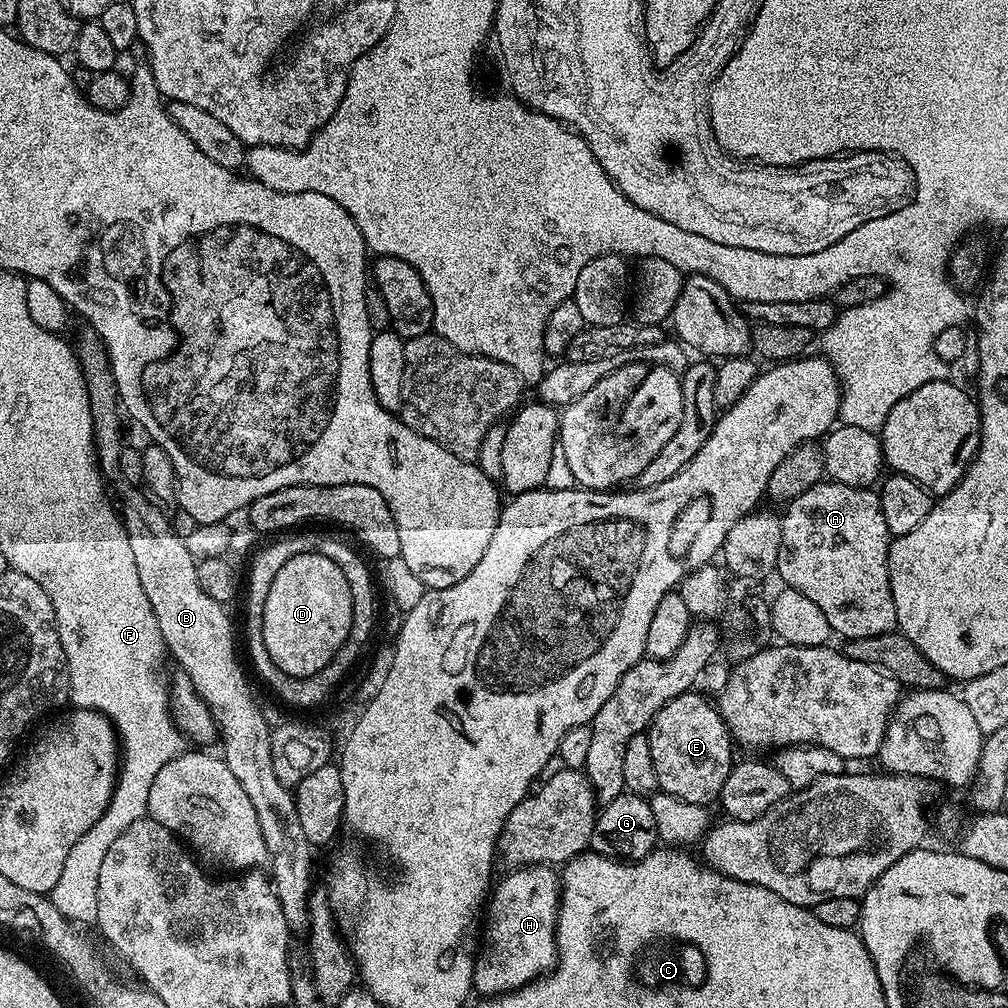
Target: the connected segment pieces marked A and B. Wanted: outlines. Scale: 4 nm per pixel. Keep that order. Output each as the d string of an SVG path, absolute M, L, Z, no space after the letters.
M821 482L806 494L787 505L788 513L780 520L781 548L778 550L775 575L781 576L787 587L806 594L830 622L833 633L845 641L882 635L896 628L896 611L888 577L888 546L890 537L886 518L882 518L879 491L852 482Z
M124 484L121 487L120 496L124 499L124 512L122 508L122 519L124 528L130 538L130 550L134 554L134 566L138 566L138 582L142 582L142 590L146 598L150 600L150 606L154 610L154 618L158 630L164 639L165 649L174 659L180 663L179 670L185 677L195 681L199 685L200 692L212 700L216 692L224 692L224 688L240 688L240 684L250 684L248 676L242 680L240 677L246 674L245 669L240 666L240 660L236 657L238 648L237 637L230 640L228 637L234 634L232 620L227 616L225 605L218 603L210 595L202 590L199 585L197 568L197 557L188 549L185 537L179 536L172 529L170 521L164 517L165 509L159 504L152 503L147 495L137 485Z

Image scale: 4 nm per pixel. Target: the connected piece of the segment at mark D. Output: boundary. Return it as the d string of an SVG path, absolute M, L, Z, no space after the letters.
M318 553L289 556L266 584L261 633L270 658L297 680L315 677L347 642L352 624L352 598L345 569L337 559Z

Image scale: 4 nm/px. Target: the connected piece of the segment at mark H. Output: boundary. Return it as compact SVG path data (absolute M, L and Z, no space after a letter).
M552 866L520 867L524 868L510 873L497 888L495 885L486 904L486 919L482 924L482 947L476 954L472 986L477 993L481 992L484 996L490 996L489 998L515 993L515 988L523 989L531 985L531 980L538 979L543 972L551 973L558 964L556 907L559 904L561 907L562 904L561 877Z

